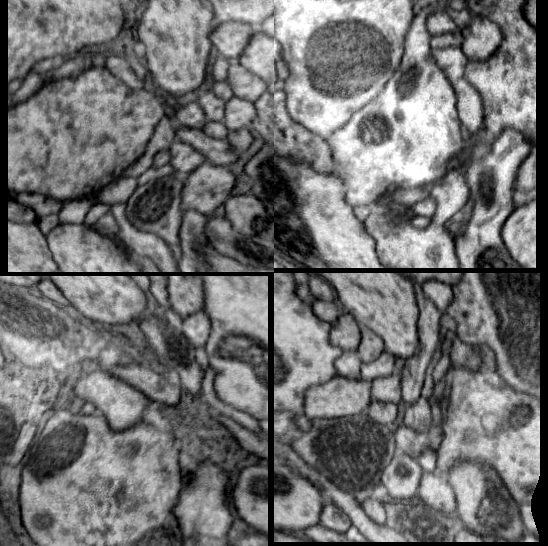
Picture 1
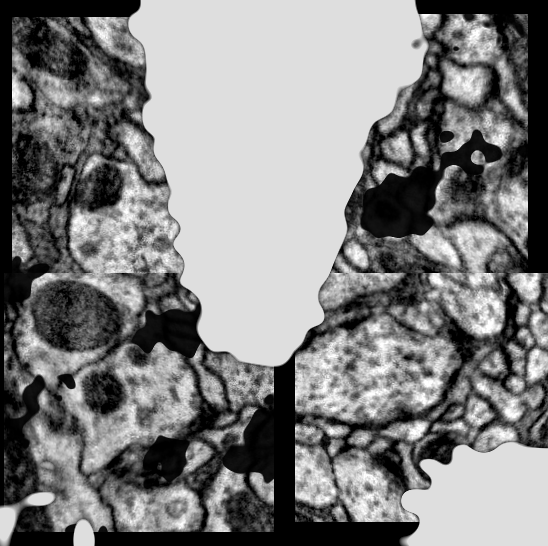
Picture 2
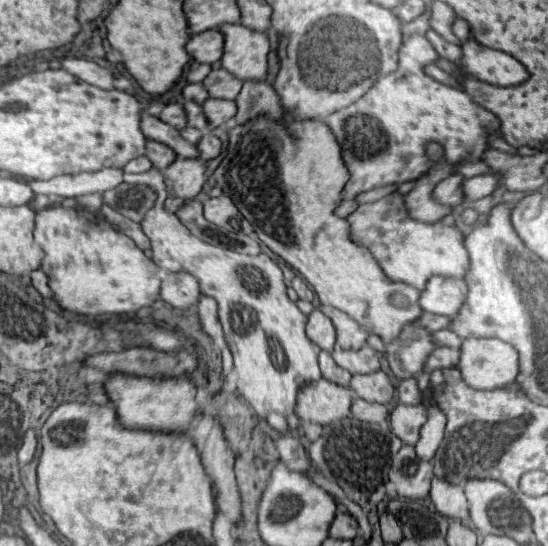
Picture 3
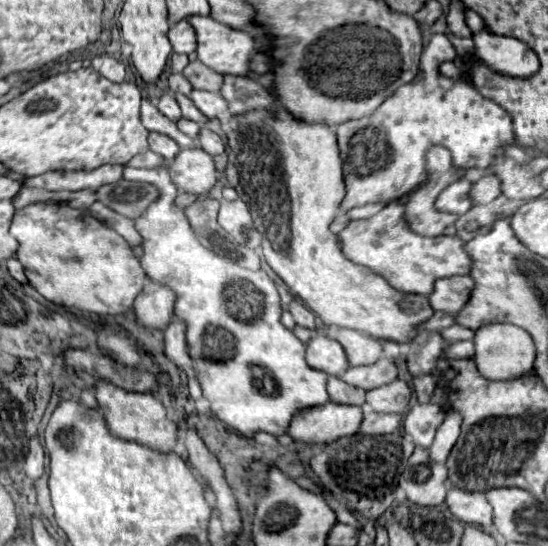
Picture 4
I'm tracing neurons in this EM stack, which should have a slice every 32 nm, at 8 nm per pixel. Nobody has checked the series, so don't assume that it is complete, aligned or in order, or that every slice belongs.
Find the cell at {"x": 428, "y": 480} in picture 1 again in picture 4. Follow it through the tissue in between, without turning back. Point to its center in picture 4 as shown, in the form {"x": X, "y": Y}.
{"x": 470, "y": 508}

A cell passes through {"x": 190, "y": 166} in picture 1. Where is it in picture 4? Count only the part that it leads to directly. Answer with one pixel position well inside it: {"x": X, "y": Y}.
{"x": 160, "y": 144}

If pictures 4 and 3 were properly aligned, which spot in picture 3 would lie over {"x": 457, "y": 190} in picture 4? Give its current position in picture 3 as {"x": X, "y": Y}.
{"x": 454, "y": 182}

